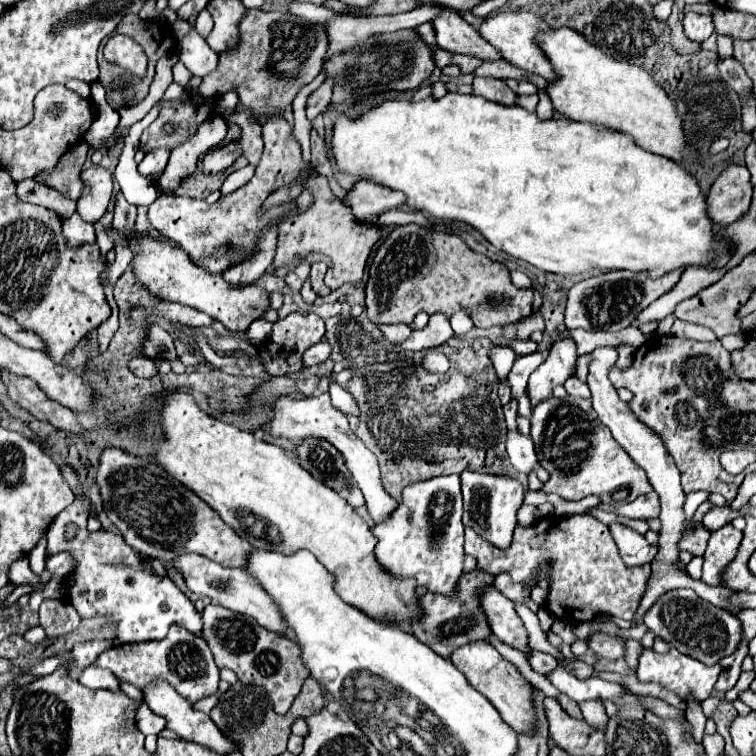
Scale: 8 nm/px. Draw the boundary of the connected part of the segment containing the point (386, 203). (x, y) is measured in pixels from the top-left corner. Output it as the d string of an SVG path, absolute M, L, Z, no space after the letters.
M358 181L344 197L344 203L348 203L356 219L364 219L368 215L380 215L384 209L388 211L402 207L404 195L370 181Z

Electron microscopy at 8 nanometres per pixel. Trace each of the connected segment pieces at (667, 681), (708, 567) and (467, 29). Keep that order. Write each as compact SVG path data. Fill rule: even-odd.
M670 647L668 653L656 653L654 649L642 649L640 653L640 663L638 663L638 669L636 669L636 677L638 681L642 683L658 683L662 687L666 687L668 691L676 693L678 697L682 697L684 701L704 701L710 697L712 689L714 689L714 683L718 681L718 675L720 675L720 665L704 665L700 663L698 659L692 659L680 651L676 651L674 647Z
M724 525L722 529L712 531L708 549L704 553L704 569L702 569L704 571L702 579L708 585L718 583L718 573L724 565L728 565L734 559L740 539L742 539L742 533L738 529L734 529L732 525Z
M436 5L440 13L430 21L436 33L436 45L452 53L464 53L478 59L500 59L498 51L486 43L480 33L468 25L454 9Z

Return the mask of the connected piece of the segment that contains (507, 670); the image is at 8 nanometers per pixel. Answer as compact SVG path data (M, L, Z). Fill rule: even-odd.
M472 641L464 647L456 647L452 653L452 663L464 673L468 683L480 691L500 713L500 717L514 731L532 731L534 729L534 707L532 707L532 685L518 673L518 669L502 659L502 655L490 647L488 641Z

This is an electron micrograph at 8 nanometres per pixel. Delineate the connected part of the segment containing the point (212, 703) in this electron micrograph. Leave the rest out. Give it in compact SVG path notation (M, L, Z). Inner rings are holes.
M210 695L210 697L206 697L206 699L200 699L200 701L198 701L198 703L194 703L192 707L194 707L196 711L210 713L216 705L218 705L218 695Z

